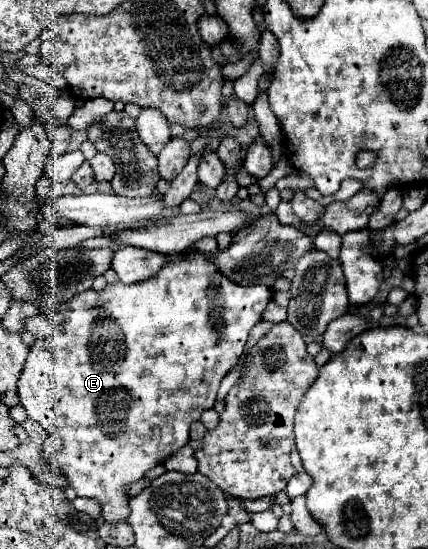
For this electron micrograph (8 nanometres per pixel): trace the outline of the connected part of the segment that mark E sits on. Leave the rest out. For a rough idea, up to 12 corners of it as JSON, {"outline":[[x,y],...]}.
{"outline":[[217,252],[49,310],[17,384],[107,522],[271,302]]}

